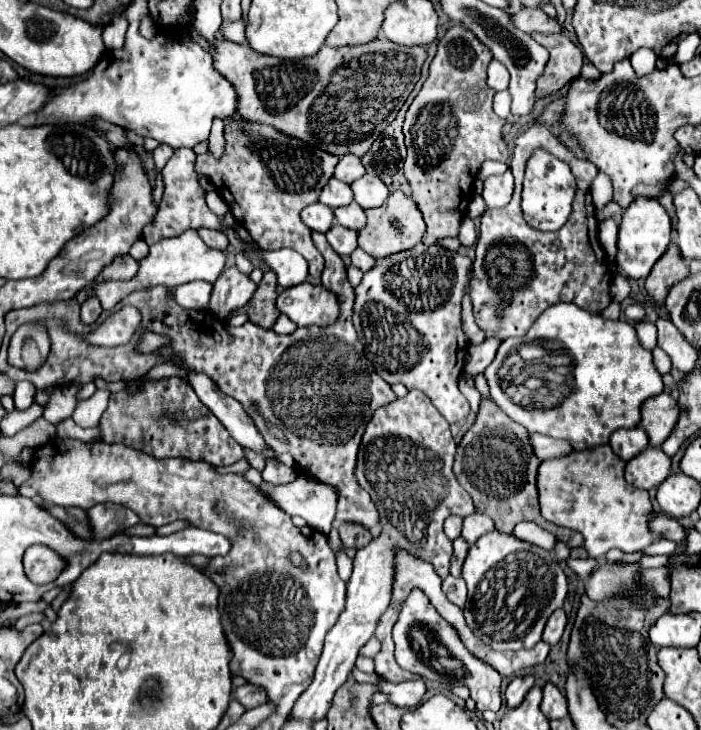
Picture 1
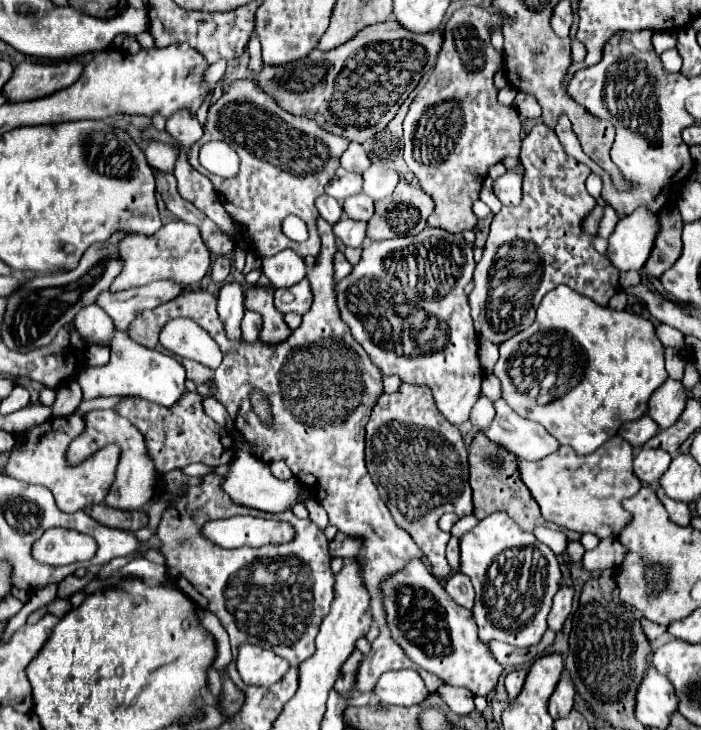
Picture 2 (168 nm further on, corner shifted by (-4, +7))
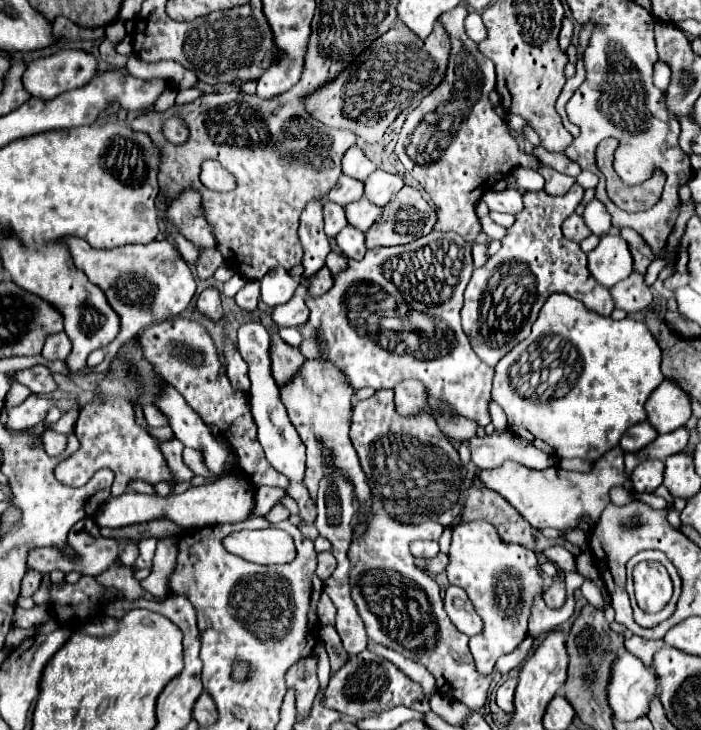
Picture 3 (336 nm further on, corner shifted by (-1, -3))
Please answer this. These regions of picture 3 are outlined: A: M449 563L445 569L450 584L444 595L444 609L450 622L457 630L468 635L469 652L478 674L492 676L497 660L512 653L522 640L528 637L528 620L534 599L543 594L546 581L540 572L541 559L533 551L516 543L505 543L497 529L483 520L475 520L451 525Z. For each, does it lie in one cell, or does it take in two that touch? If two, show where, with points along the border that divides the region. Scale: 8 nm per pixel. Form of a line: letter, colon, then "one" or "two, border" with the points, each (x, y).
A: two, border (450, 586), (457, 585), (464, 591), (474, 611), (482, 620), (482, 631), (470, 638)

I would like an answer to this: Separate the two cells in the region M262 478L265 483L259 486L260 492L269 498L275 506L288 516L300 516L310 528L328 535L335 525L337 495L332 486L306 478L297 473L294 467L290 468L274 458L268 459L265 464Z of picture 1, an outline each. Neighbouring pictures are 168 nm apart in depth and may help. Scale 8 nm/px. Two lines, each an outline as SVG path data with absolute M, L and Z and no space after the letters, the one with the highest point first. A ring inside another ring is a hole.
M274 458L268 459L265 465L261 475L264 482L269 485L288 484L298 475L294 467L290 468Z
M297 475L295 480L288 482L288 484L269 485L263 483L259 486L260 492L269 498L275 506L288 516L300 516L307 523L310 528L328 535L333 525L335 525L337 495L332 486Z

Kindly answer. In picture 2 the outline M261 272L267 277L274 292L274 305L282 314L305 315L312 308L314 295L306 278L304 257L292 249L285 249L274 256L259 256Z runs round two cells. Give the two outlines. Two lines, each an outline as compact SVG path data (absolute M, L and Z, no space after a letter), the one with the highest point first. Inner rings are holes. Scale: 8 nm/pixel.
M285 249L274 256L259 256L261 272L267 277L272 288L287 288L306 278L307 265L304 257L292 249Z
M307 278L296 285L278 288L274 292L274 305L282 314L295 313L305 315L312 308L314 295Z

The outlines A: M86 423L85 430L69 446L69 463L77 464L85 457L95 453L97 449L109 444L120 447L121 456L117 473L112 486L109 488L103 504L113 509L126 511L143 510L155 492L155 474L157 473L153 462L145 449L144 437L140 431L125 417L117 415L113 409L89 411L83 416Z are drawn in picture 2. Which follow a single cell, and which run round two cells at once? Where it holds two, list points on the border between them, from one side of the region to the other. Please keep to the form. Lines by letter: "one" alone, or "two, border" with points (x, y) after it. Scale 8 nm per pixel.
A: one

